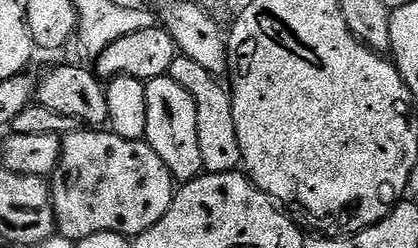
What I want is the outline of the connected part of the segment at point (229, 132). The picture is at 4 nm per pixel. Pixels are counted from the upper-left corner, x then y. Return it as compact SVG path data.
M184 58L174 60L167 74L192 94L196 104L196 130L199 135L199 152L203 159L203 170L211 173L236 171L241 164L241 151L235 131L232 95L228 89L209 71L204 70L203 66Z

